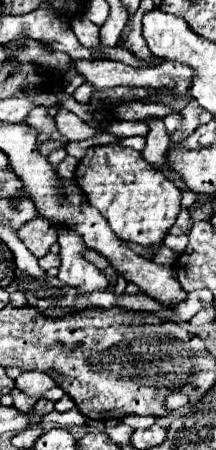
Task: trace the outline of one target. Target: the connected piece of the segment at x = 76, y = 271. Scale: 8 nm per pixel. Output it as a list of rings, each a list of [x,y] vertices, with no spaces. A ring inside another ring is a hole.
[[[59,228],[59,244],[61,244],[61,266],[57,278],[61,280],[63,286],[73,286],[79,288],[81,292],[107,288],[109,280],[99,268],[95,268],[83,258],[87,246],[73,230]]]

